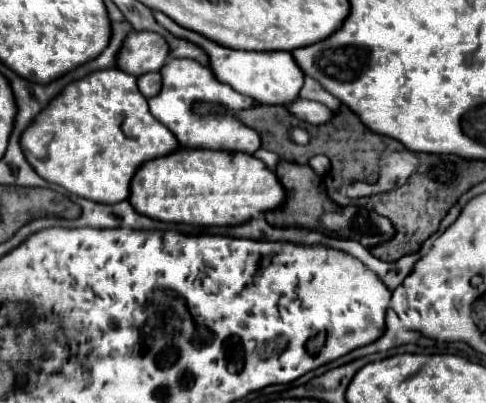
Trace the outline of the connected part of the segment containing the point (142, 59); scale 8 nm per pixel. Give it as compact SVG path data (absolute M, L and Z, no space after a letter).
M133 31L117 55L117 67L129 75L141 77L151 71L161 71L167 53L169 45L159 33Z

